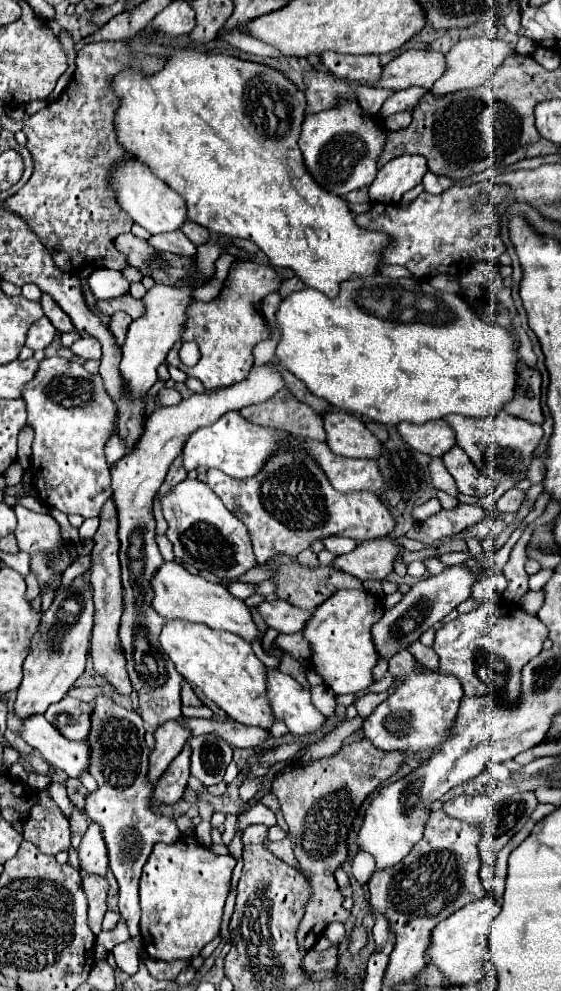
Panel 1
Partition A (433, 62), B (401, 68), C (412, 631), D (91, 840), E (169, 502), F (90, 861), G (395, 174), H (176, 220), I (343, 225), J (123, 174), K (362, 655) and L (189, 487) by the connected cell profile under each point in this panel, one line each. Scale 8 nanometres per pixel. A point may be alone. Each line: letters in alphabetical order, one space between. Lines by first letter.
A B
C
D F
E L
G
H J
I
K

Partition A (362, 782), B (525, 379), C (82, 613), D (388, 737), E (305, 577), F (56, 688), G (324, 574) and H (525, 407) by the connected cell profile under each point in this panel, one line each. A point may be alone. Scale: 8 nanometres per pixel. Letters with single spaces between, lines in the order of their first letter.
A
B H
C F
D
E G

